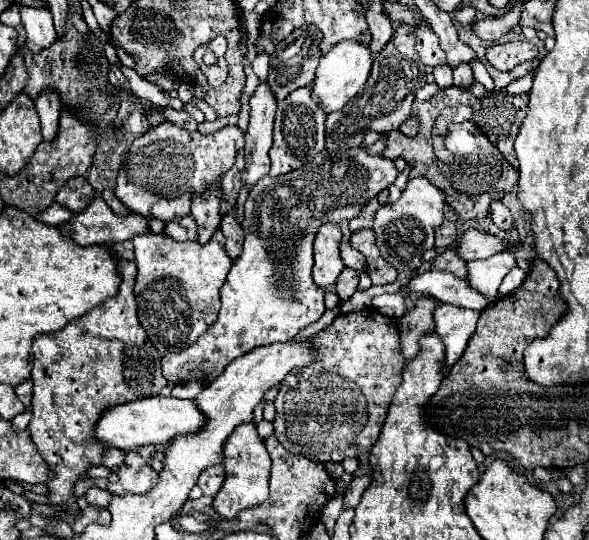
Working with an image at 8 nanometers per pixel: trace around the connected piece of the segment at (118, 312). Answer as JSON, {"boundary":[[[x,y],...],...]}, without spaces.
{"boundary":[[[112,252],[112,258],[116,260],[116,268],[122,278],[118,286],[118,294],[106,300],[104,304],[92,308],[84,316],[72,320],[62,330],[56,330],[50,334],[38,334],[32,342],[34,396],[32,396],[32,422],[28,428],[32,434],[32,442],[36,444],[38,452],[54,472],[54,478],[46,482],[46,486],[50,488],[48,496],[52,504],[62,504],[66,508],[64,514],[70,512],[70,518],[66,520],[72,520],[80,514],[80,510],[76,508],[76,498],[72,496],[74,482],[80,476],[84,476],[90,466],[98,466],[102,462],[104,446],[94,438],[94,426],[100,420],[102,412],[114,404],[156,396],[166,386],[166,378],[162,376],[162,368],[160,368],[162,356],[150,344],[136,316],[136,300],[132,292],[134,280],[136,280],[136,264],[134,260],[120,258],[116,252]]]}

